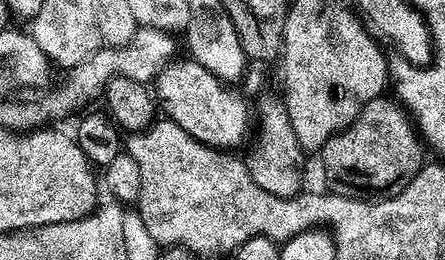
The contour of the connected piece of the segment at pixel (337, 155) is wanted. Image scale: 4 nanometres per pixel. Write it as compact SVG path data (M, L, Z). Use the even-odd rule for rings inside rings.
M382 94L367 102L360 114L344 130L334 132L319 150L324 170L337 180L332 188L334 193L354 198L388 198L402 192L426 164L426 145L410 113L396 99L387 97Z

